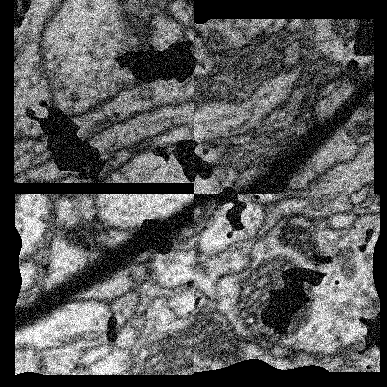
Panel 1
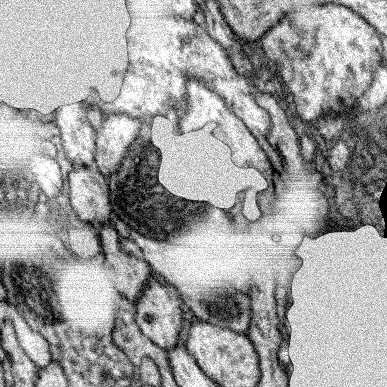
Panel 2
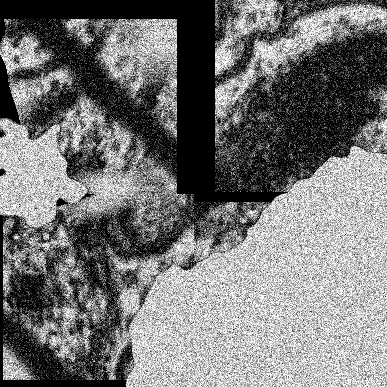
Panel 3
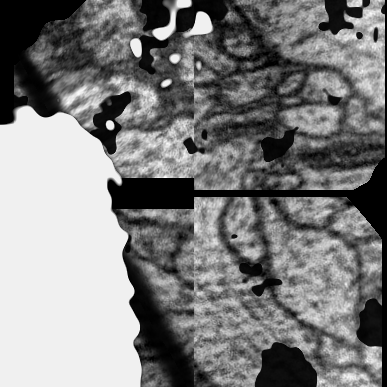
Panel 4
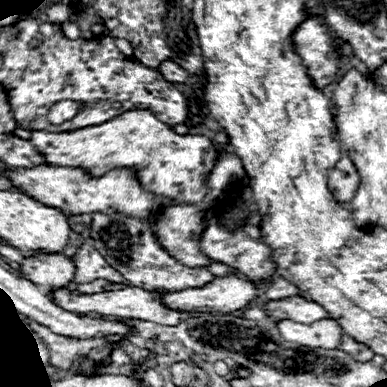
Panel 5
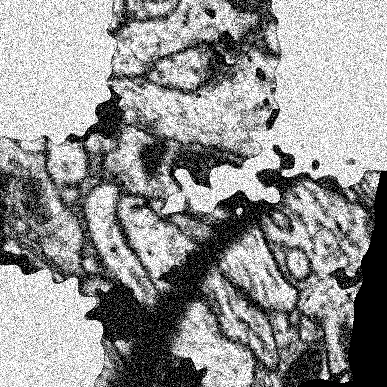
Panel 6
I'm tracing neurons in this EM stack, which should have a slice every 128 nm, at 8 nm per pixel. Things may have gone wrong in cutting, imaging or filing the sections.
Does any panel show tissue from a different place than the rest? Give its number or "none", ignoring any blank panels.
3

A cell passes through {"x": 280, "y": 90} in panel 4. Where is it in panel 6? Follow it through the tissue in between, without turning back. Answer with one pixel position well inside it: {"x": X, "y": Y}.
{"x": 98, "y": 143}

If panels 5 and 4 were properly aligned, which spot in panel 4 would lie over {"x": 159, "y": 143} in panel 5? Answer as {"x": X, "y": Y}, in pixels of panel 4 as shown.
{"x": 134, "y": 156}

